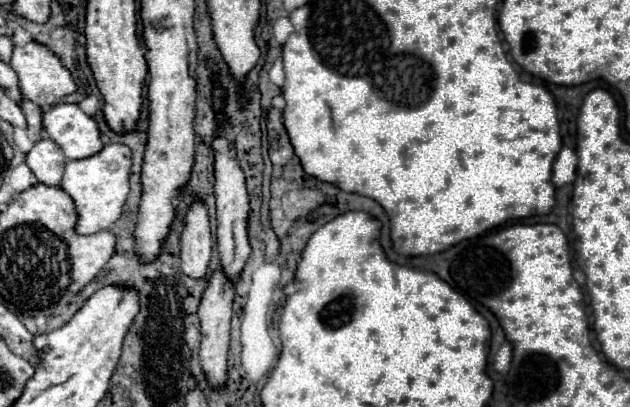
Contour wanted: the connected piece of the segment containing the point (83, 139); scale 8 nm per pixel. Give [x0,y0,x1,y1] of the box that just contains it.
[42,104,104,160]

